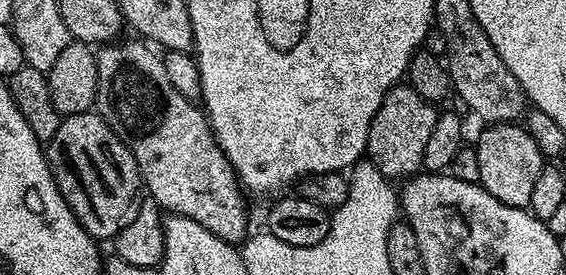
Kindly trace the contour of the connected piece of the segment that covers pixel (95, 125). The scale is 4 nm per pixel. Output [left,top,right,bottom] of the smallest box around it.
[45,111,141,242]

